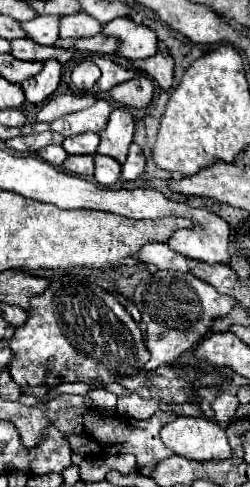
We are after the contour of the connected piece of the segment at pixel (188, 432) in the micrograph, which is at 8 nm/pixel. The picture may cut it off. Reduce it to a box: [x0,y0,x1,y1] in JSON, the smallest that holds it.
[160,416,232,460]

